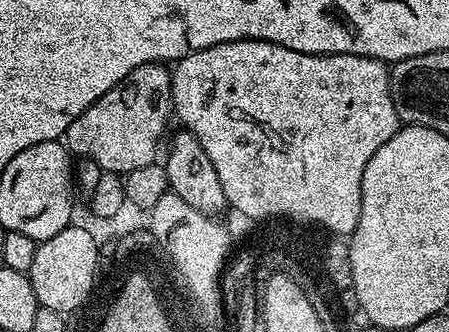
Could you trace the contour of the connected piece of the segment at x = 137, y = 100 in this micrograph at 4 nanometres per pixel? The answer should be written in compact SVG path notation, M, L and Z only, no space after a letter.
M154 61L137 67L117 87L105 91L97 103L93 103L77 119L73 119L65 134L65 144L76 158L97 163L99 170L105 173L126 175L137 171L137 167L149 167L156 164L159 153L159 140L167 129L167 120L172 120L171 104L172 70L166 64Z

